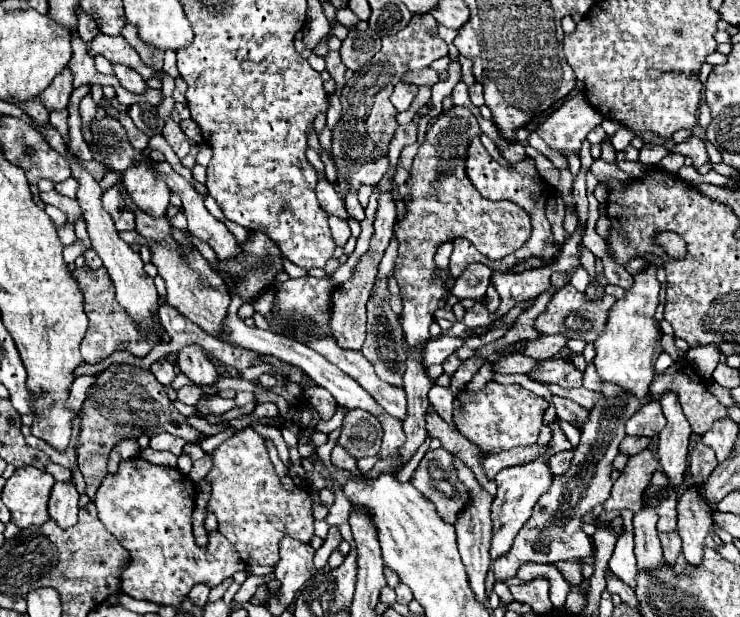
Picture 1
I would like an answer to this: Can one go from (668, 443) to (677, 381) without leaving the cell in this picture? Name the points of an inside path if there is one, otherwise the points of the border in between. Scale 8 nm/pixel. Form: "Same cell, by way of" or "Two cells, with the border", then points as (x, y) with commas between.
Two cells, with the border (658, 400), (665, 392), (676, 392), (676, 395), (679, 397), (679, 402), (681, 403), (683, 412), (685, 413), (687, 420), (689, 421), (692, 432)

